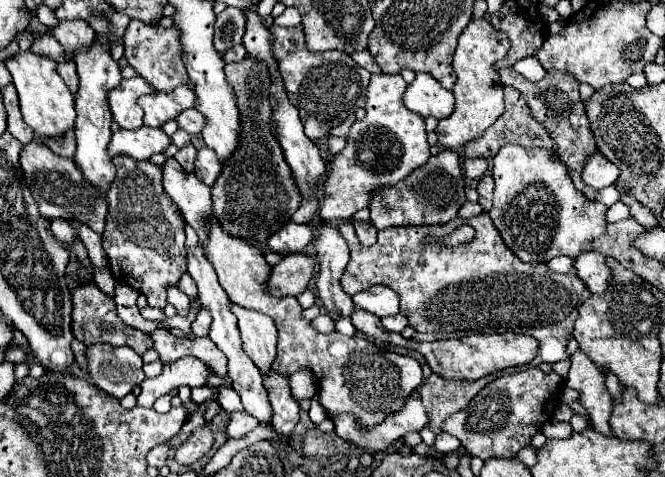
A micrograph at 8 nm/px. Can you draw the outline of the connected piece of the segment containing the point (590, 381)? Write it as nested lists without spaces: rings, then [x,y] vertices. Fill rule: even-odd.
[[[584,354],[572,356],[572,366],[566,376],[566,386],[580,392],[580,404],[588,410],[592,428],[604,436],[612,436],[608,418],[612,412],[612,396],[604,386],[602,370]]]

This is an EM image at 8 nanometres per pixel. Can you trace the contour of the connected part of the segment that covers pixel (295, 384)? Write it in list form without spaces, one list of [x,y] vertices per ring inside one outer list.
[[[300,368],[290,374],[290,390],[296,400],[312,398],[316,394],[316,378],[308,368]]]

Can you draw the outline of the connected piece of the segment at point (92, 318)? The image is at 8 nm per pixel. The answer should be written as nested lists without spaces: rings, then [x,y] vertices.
[[[86,284],[86,286],[78,286],[72,292],[72,330],[74,336],[90,346],[90,344],[98,344],[98,342],[108,342],[112,346],[130,346],[136,354],[144,354],[146,350],[150,350],[154,346],[152,338],[146,332],[140,332],[128,324],[124,324],[120,320],[120,316],[116,314],[116,302],[112,296],[106,296],[96,284]]]

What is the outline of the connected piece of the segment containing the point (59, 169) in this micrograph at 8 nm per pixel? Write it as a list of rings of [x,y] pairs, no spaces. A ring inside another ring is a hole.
[[[36,140],[26,144],[22,150],[22,170],[24,176],[28,180],[28,186],[38,202],[40,214],[48,220],[78,220],[86,226],[90,226],[90,230],[94,230],[96,234],[104,232],[106,226],[106,212],[108,212],[108,200],[106,200],[106,192],[102,192],[100,188],[94,188],[94,184],[90,184],[80,168],[74,164],[72,158],[64,158],[58,156],[54,152],[50,152],[50,148],[38,144]]]

